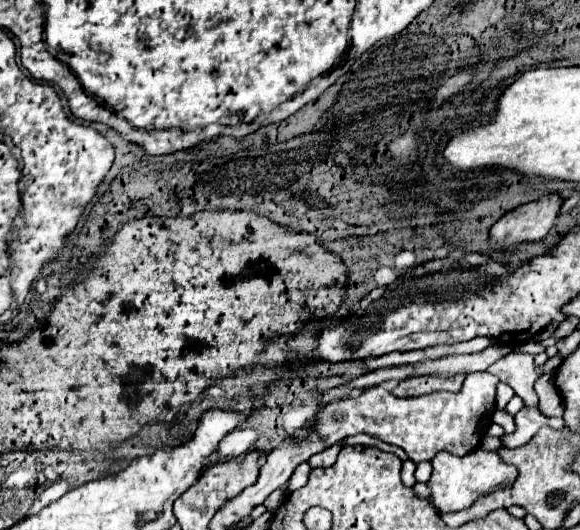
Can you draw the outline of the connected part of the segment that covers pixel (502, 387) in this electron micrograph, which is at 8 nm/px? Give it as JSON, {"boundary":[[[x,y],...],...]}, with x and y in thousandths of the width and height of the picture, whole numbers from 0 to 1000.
{"boundary":[[[862,721],[862,725],[859,725],[859,740],[855,740],[855,766],[859,766],[862,774],[872,770],[872,762],[883,755],[883,747],[886,747],[886,736],[883,736],[876,725]]]}

